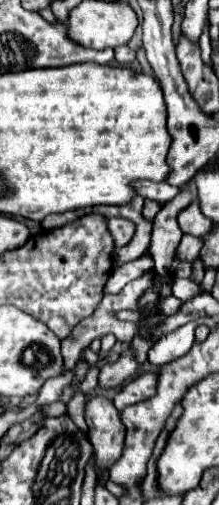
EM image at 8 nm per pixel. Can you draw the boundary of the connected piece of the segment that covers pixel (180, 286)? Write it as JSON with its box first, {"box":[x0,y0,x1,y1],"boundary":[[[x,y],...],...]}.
{"box":[173,279,203,302],"boundary":[[[175,279],[175,283],[173,283],[173,295],[183,302],[192,299],[200,293],[203,293],[201,285],[193,283],[191,279]]]}

